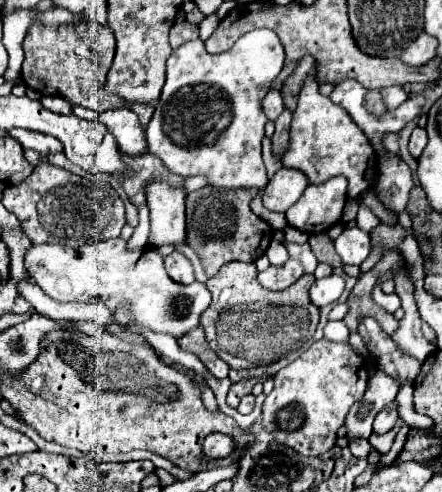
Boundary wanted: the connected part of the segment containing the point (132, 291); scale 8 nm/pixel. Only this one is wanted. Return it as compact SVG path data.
M123 238L95 242L81 248L67 248L59 244L33 246L25 256L29 276L51 298L61 302L103 302L115 310L119 302L133 302L133 316L139 324L153 332L167 332L183 336L199 324L201 312L211 304L211 292L205 284L177 284L169 280L163 268L163 256L155 248L127 250Z

